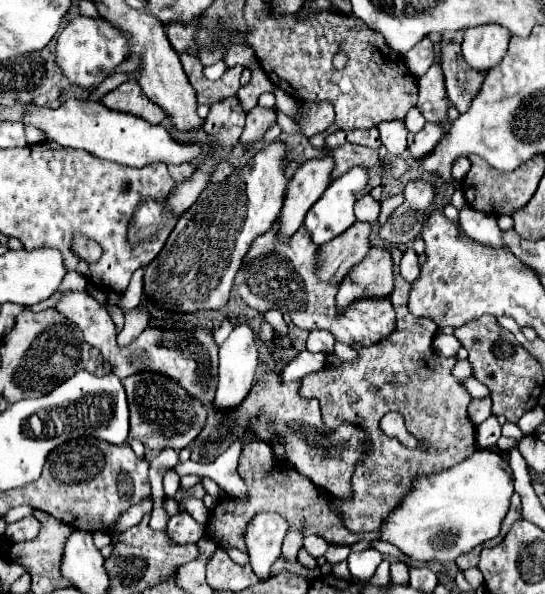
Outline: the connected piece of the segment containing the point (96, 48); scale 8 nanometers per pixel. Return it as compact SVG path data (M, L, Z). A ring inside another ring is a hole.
M77 16L73 18L65 30L59 34L57 40L57 62L63 74L69 78L71 84L77 84L85 90L97 86L105 80L105 76L123 64L129 56L129 42L103 18L87 18Z

